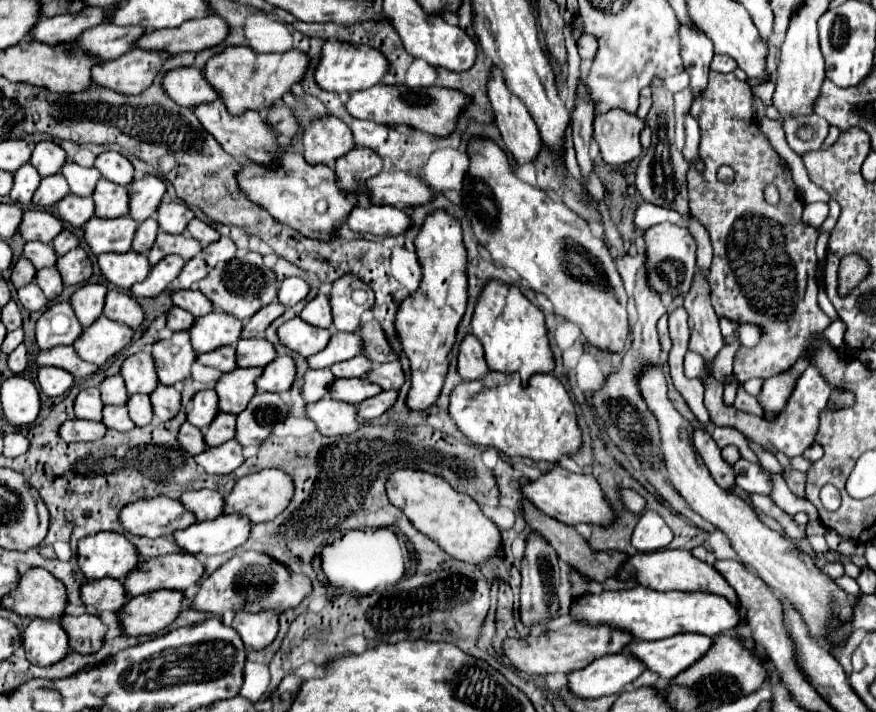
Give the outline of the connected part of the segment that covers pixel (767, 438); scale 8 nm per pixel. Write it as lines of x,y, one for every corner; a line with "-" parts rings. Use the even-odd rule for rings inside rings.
808,366
804,370
804,374
800,376
798,386
796,386
788,406
780,412
780,416
776,416
776,420
766,420
766,418
760,418
760,416
736,410
734,406
724,406
724,402
722,402
724,384
718,382
714,376
704,380
704,390
706,390
704,404
710,412
714,426
738,428
750,442
760,444
764,452
768,452
768,448
774,446
776,452
782,452
788,458
802,456
804,450
814,444
814,438
816,438
816,432
818,432
818,422
820,422
820,412
826,408
826,402
828,402
830,392
832,392
832,388
828,388
828,382
824,380
824,376
820,376
820,370
816,366

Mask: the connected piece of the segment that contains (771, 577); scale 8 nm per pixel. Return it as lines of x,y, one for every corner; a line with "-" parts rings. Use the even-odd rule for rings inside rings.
644,368
642,376
640,376
640,390
644,394
644,400
648,404
648,408
654,412
654,416
658,418
660,424
660,436
662,436
662,454
664,454
664,464
668,470
668,476
672,480
672,484
676,486
676,490
680,492
680,496
690,504
690,508
694,512
698,512
704,520
712,522
718,530
722,530
732,548
736,550
740,562
750,564
756,574
778,594
786,596
794,608
804,616
810,634
820,640
830,644
824,638
824,628
828,622
828,616
836,610
836,614
842,620
848,620
848,616
852,618
852,602
848,598
848,594
844,590
840,590
828,576
824,576
814,560
804,554
802,550
796,548
796,544
792,540
788,540
786,536
766,528
758,518
752,506
748,506
740,496
736,496
734,492
726,492
722,490
710,476
708,468
704,468
704,462
700,460
700,454
696,452
694,444
692,444
692,430
694,426
682,418
674,406
670,404
668,396
666,396
666,380
664,374
660,372
660,368

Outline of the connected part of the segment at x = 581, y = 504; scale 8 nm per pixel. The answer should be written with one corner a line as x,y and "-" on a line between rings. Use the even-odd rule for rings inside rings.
554,466
552,470
540,474
538,480
522,484
520,492
526,500
536,504
536,508
540,508
540,512
544,512
564,524
570,524
570,526
592,524
592,522
608,524
612,520
612,510
600,490
600,484
594,480
594,476
590,472
574,474
574,472
568,472
560,466

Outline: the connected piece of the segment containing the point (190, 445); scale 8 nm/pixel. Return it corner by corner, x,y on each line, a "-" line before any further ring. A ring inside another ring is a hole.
184,422
184,424
180,426
176,440
178,440
180,448
184,448
184,450
186,450
188,454
192,454
192,456
200,454
200,452
206,448
204,438
202,438
202,432
200,432
196,426
188,424
188,422

